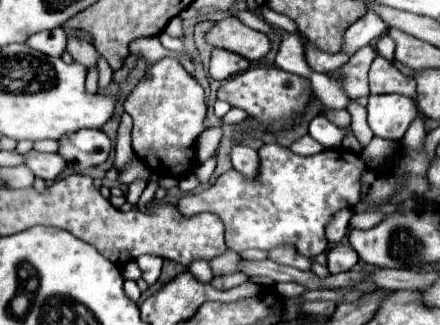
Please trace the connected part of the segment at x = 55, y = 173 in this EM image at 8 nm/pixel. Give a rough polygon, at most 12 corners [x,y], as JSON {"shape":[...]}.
{"shape":[[29,151],[25,165],[43,181],[67,169],[57,153]]}

